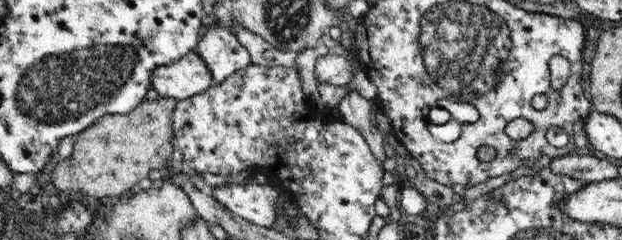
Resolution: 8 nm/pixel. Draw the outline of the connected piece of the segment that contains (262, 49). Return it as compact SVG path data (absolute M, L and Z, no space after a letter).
M236 19L234 34L249 51L252 64L266 67L292 67L295 65L296 56L300 51L280 51L256 33L244 30Z

